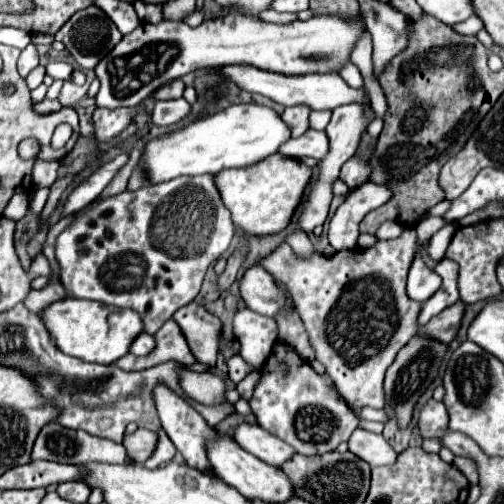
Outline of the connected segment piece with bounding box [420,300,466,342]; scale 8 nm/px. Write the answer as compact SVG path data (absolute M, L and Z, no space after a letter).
M458 300L456 304L452 304L450 308L442 310L438 316L434 316L434 320L430 320L426 326L422 326L420 332L430 338L442 340L442 342L452 342L460 330L464 310L466 310L466 304L462 304L462 300Z

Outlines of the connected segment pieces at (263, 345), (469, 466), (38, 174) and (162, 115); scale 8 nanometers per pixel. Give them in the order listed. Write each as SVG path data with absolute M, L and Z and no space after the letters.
M240 308L234 316L234 336L240 342L240 356L254 370L262 370L262 364L266 364L278 338L276 320L258 316L248 308Z
M458 456L458 458L454 458L454 464L468 476L470 484L476 484L476 482L478 482L478 466L476 466L476 460Z
M36 160L36 166L34 166L34 172L32 172L32 180L38 188L42 186L52 186L58 178L58 168L60 168L60 162L42 162L42 160Z
M184 98L158 101L153 108L151 118L153 124L157 126L168 126L186 118L190 111L190 104Z

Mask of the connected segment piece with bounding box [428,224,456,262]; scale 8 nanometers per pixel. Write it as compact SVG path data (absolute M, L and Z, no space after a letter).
M448 224L438 234L434 234L430 238L430 242L428 242L428 254L430 254L430 258L434 258L436 262L444 258L444 252L446 252L446 248L448 248L450 238L452 238L454 232L456 232L456 226L454 224Z

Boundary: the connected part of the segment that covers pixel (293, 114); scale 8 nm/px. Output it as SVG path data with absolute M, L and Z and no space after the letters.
M296 104L284 110L282 120L286 120L286 124L292 126L292 136L302 136L308 130L308 116L310 116L310 108L306 108L306 104Z

